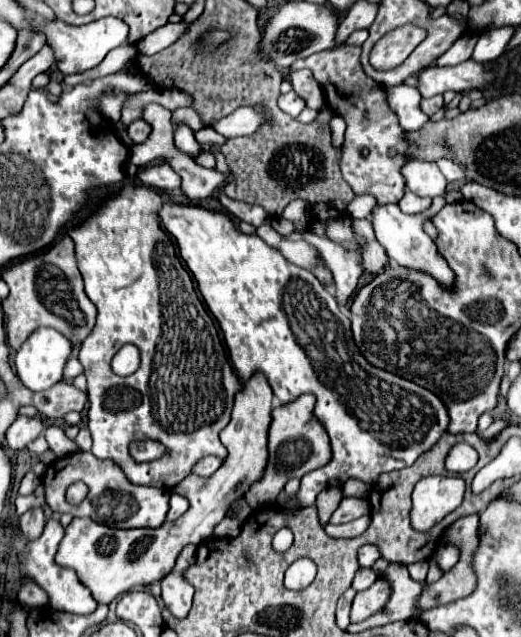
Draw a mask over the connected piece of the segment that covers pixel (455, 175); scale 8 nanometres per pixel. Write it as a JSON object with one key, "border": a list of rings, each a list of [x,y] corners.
{"border":[[[440,159],[438,167],[440,167],[440,171],[444,173],[444,177],[448,181],[462,181],[464,179],[464,171],[454,161],[450,161],[450,159]]]}

